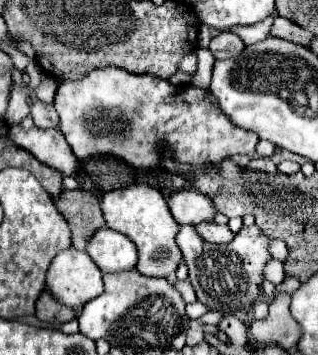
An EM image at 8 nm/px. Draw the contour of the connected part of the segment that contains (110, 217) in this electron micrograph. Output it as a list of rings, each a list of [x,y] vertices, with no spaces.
[[[131,184],[127,188],[107,192],[101,200],[101,206],[103,206],[103,216],[105,216],[107,226],[131,238],[133,244],[137,246],[139,260],[137,260],[135,270],[139,270],[145,276],[155,276],[155,278],[167,278],[169,274],[175,274],[177,266],[183,260],[181,250],[175,244],[175,236],[181,226],[169,214],[167,200],[163,198],[159,190],[147,184]]]

